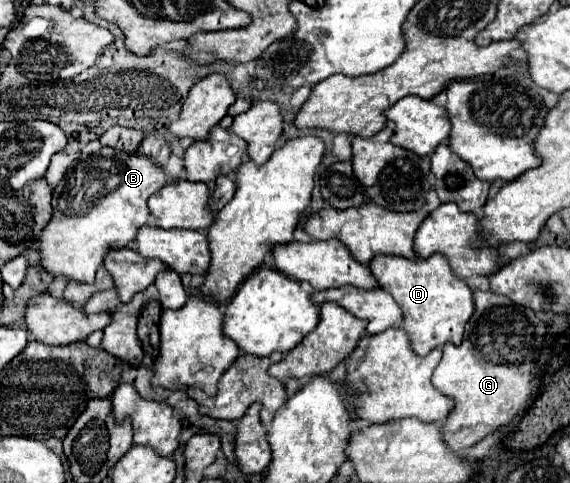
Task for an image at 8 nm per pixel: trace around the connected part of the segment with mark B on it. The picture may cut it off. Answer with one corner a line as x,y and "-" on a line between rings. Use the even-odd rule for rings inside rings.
102,148
98,154
80,158
72,168
68,168
60,184
54,188
54,194
52,194
54,212
52,212
48,226
42,230
42,236
38,238
38,252
40,252
42,268
46,268
46,272
54,278
64,276
66,280
72,280
72,282
92,284
94,274
100,268
104,256
110,250
124,248
126,244
130,244
138,228
142,228
148,222
150,210
146,202
150,194
158,192
168,182
174,182
174,180
170,180
162,172
162,168
154,166
154,162
146,156
136,156
136,154
126,156
126,152

